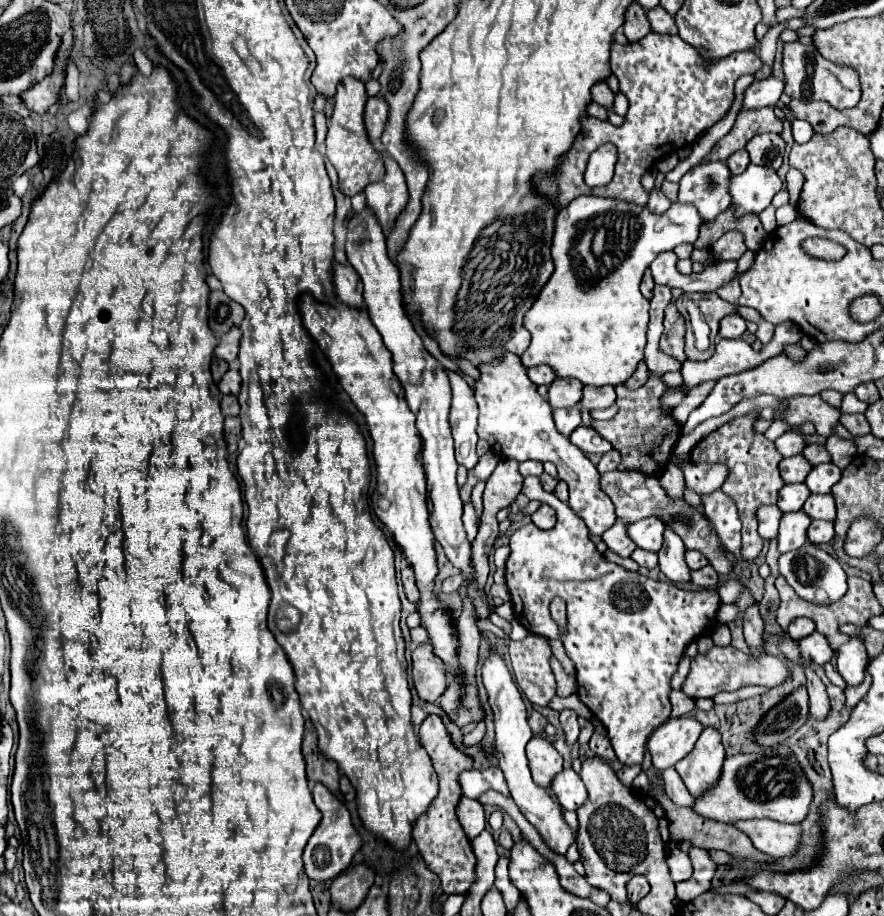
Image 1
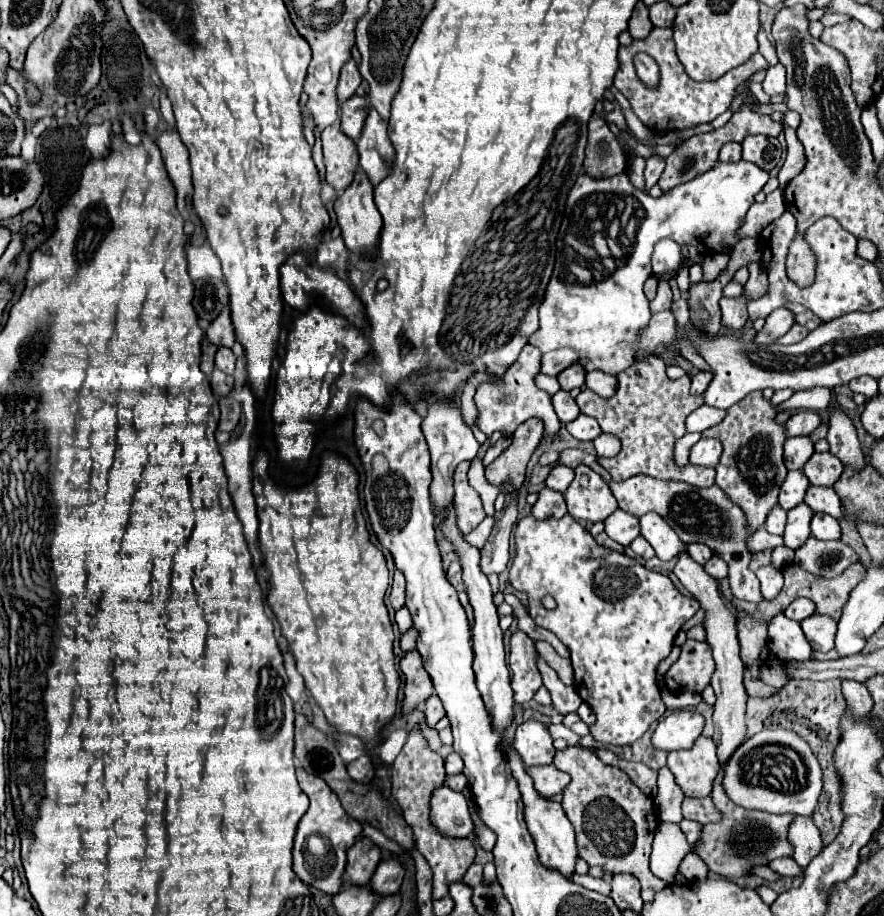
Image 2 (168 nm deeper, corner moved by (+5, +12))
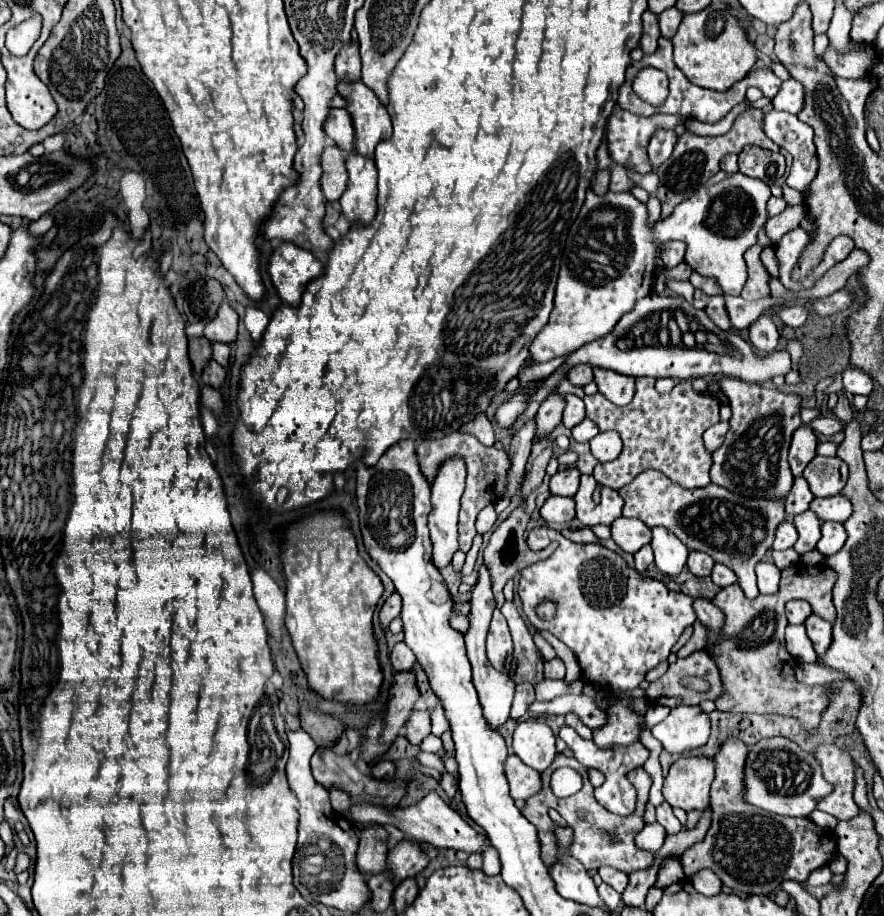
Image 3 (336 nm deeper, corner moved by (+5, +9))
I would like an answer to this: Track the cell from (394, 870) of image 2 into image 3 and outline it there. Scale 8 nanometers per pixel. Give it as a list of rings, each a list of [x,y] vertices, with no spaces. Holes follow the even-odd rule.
[[[407,839],[399,841],[387,857],[387,871],[393,877],[393,883],[401,883],[407,877],[417,875],[419,871],[423,871],[427,867],[429,859],[423,855],[419,843],[411,843]]]

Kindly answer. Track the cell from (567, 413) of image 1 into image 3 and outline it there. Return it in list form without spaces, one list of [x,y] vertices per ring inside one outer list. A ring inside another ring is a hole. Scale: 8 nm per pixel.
[[[569,393],[565,395],[565,409],[563,409],[563,425],[567,429],[573,429],[577,423],[581,423],[585,419],[585,405],[583,399],[579,399],[577,395]]]

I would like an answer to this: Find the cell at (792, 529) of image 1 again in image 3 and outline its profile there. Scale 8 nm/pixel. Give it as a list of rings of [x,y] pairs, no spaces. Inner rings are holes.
[[[805,511],[805,513],[795,515],[793,523],[795,523],[795,529],[799,533],[799,539],[795,543],[795,551],[799,555],[803,555],[807,551],[813,551],[819,537],[821,537],[821,531],[819,531],[821,521],[817,519],[817,515],[813,511]]]

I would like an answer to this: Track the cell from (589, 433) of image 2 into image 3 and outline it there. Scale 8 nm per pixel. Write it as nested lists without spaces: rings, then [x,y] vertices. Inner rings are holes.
[[[583,419],[579,425],[575,425],[575,427],[571,429],[571,433],[573,433],[573,439],[575,439],[575,441],[587,443],[587,441],[591,441],[591,439],[599,433],[599,427],[597,427],[591,419]]]

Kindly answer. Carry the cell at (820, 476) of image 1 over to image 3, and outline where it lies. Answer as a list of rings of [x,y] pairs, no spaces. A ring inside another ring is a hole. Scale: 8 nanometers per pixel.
[[[815,455],[809,467],[803,471],[803,477],[807,479],[815,497],[831,497],[843,491],[849,477],[849,467],[839,457]]]

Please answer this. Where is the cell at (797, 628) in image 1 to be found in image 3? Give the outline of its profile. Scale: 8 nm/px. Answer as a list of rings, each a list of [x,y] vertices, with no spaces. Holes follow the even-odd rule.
[[[789,601],[787,603],[787,619],[789,623],[805,623],[805,619],[813,613],[807,601]]]

